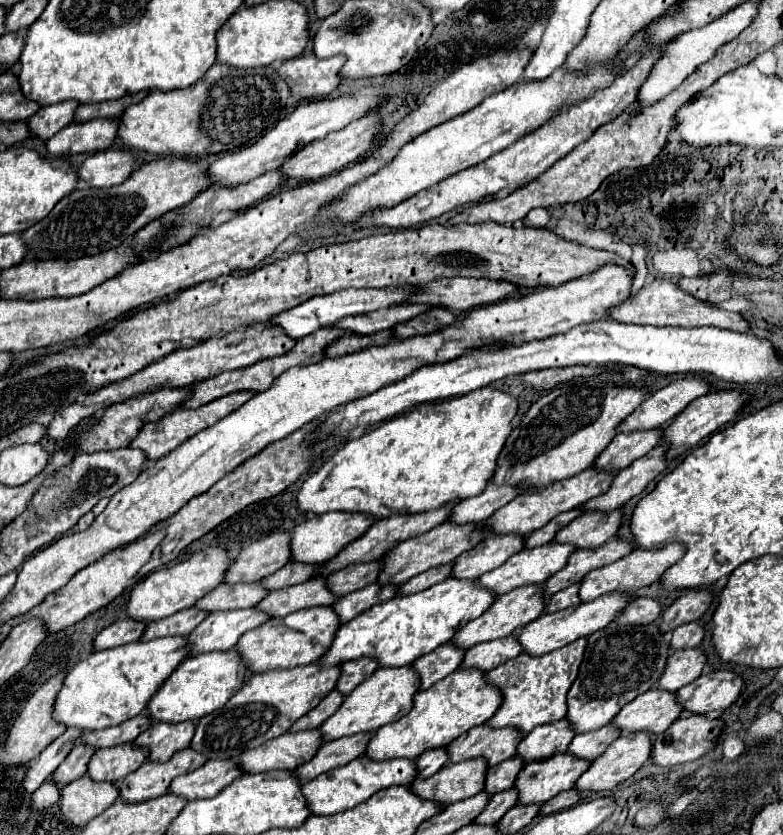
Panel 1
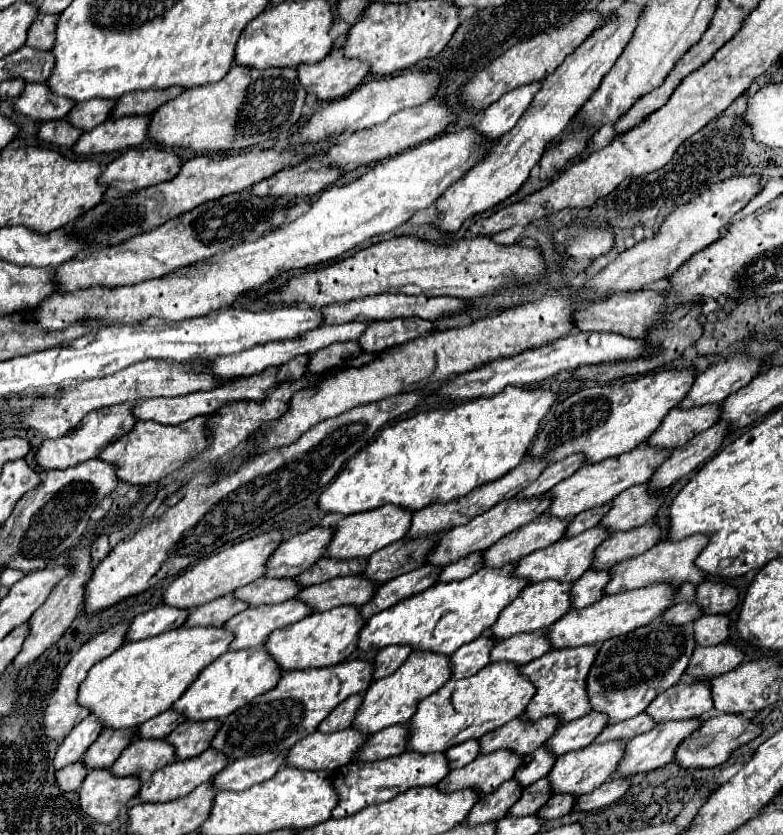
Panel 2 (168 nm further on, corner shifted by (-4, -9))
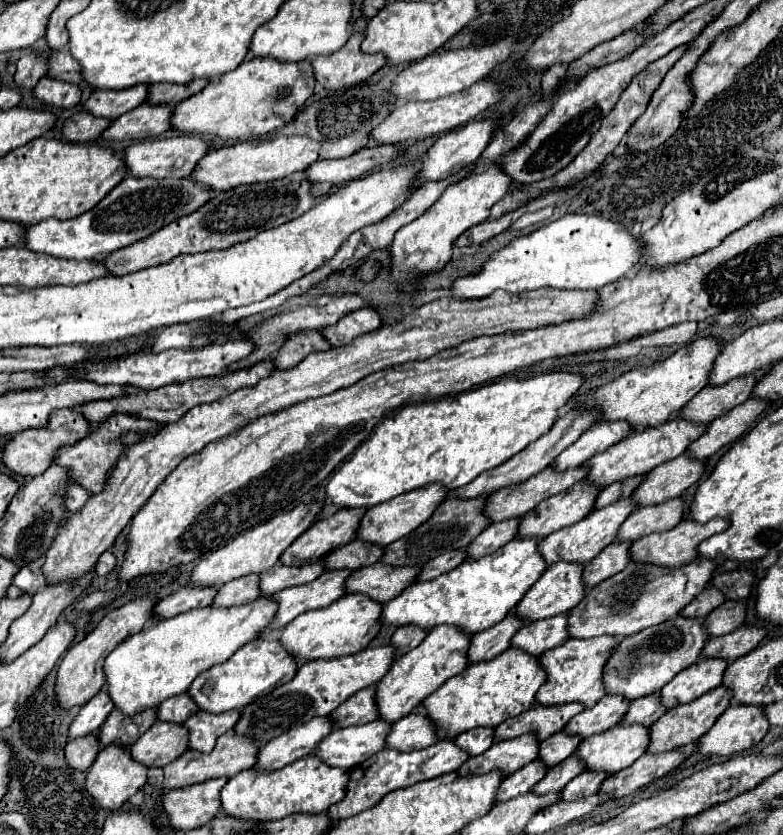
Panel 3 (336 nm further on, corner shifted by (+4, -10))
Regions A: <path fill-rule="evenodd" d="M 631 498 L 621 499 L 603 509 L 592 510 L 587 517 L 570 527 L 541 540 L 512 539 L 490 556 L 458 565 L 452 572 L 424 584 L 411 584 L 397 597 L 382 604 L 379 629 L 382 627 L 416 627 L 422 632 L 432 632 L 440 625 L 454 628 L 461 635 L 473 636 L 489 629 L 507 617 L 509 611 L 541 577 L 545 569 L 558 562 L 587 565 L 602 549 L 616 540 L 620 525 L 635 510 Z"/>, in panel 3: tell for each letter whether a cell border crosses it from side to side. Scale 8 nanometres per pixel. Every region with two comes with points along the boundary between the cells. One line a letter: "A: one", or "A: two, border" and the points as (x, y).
A: two, border (538, 540), (536, 545), (537, 552), (547, 567)

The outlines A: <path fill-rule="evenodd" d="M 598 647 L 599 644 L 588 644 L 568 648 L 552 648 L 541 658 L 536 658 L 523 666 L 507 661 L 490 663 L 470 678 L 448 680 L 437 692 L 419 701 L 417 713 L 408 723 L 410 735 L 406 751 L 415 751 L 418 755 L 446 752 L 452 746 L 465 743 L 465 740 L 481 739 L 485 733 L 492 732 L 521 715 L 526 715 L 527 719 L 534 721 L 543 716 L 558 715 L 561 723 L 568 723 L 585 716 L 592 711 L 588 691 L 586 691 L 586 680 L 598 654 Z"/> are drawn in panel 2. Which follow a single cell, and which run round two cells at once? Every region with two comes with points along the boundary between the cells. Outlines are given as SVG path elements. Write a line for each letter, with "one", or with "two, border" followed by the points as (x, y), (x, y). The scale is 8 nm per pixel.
A: two, border (520, 666), (519, 670), (530, 679), (535, 689), (534, 694), (524, 709), (524, 714)

